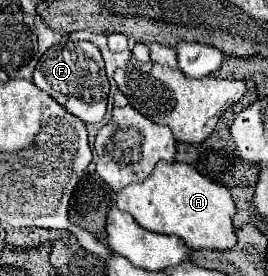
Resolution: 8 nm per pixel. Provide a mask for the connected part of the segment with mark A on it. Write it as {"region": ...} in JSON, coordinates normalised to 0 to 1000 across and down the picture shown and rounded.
{"region":[[[668,583],[586,591],[571,627],[526,656],[466,678],[425,707],[448,761],[489,772],[534,830],[660,851],[728,902],[862,902],[884,880],[862,793],[877,779],[877,728],[847,678],[772,649],[728,605]]]}

